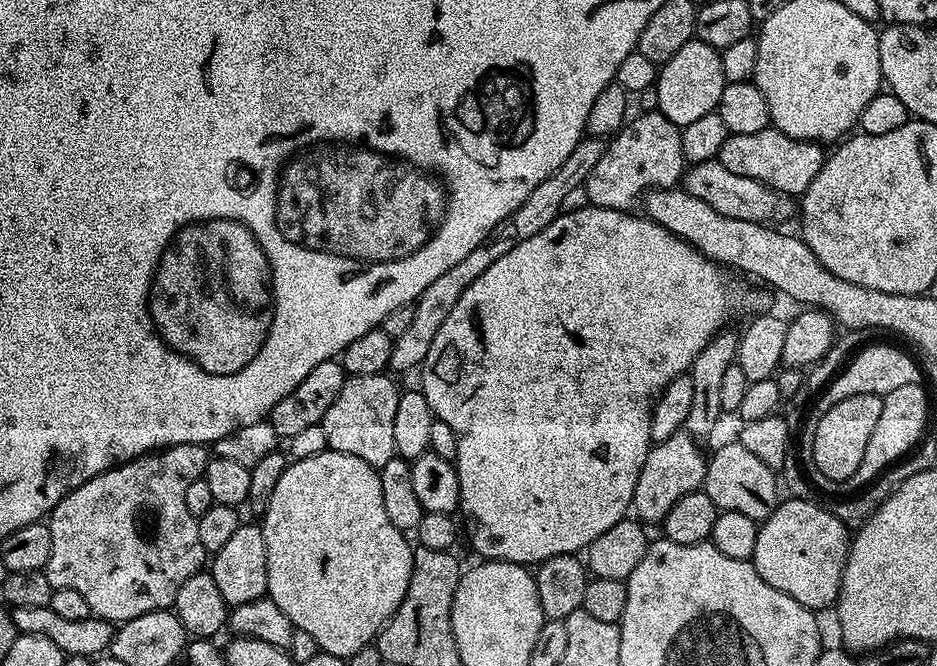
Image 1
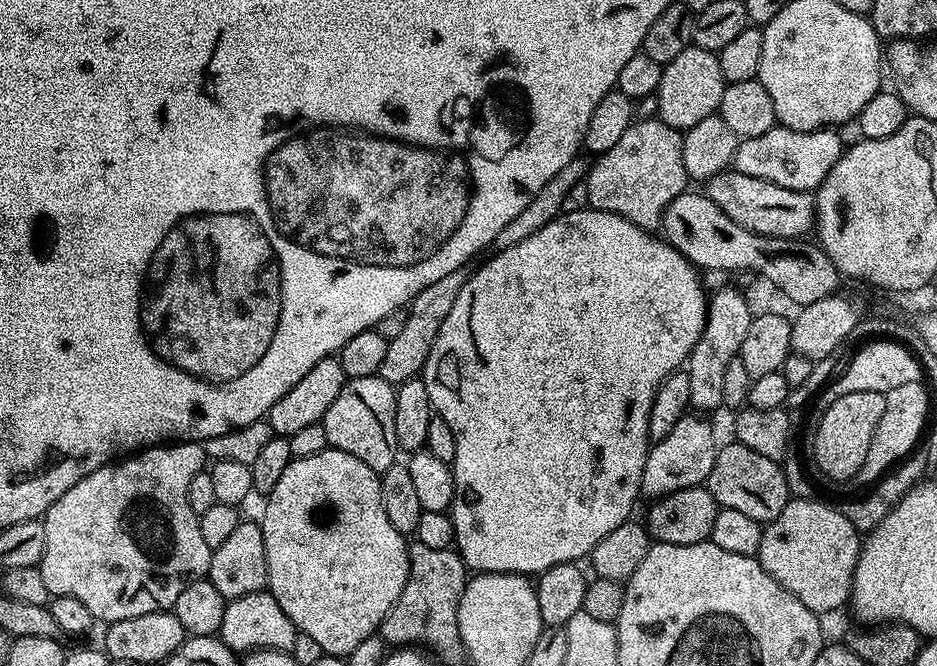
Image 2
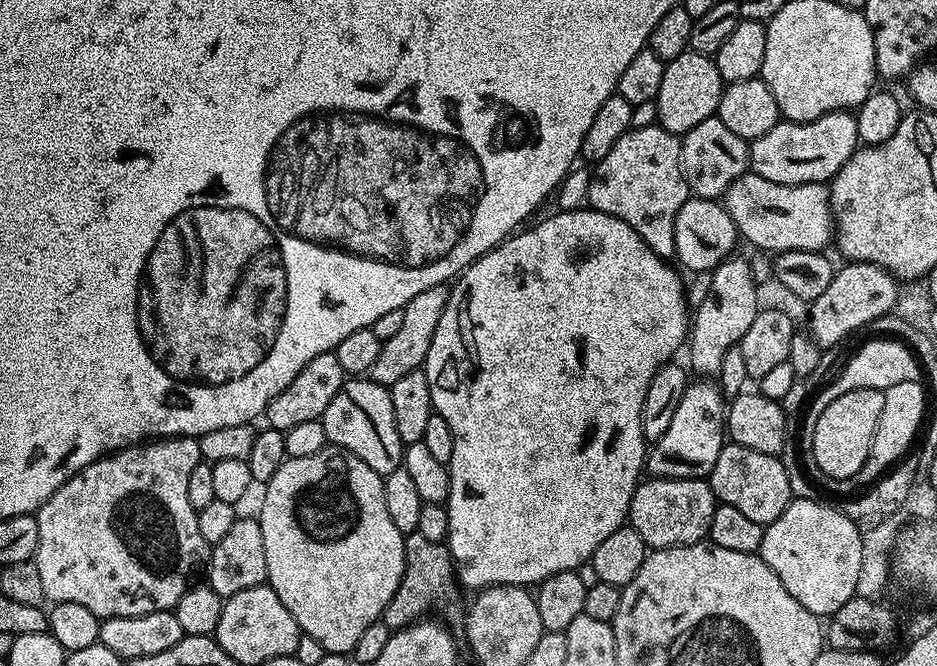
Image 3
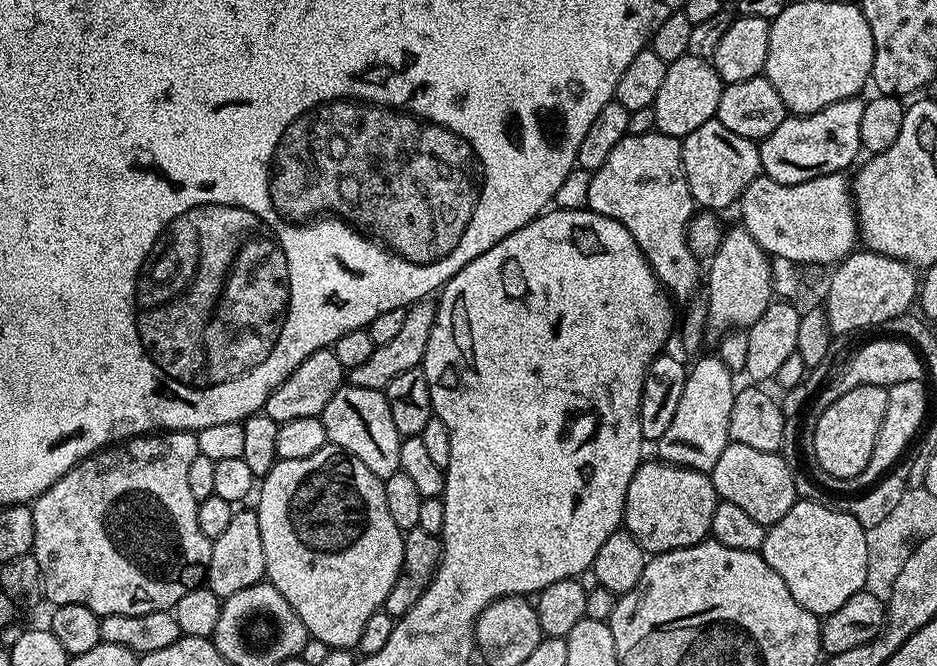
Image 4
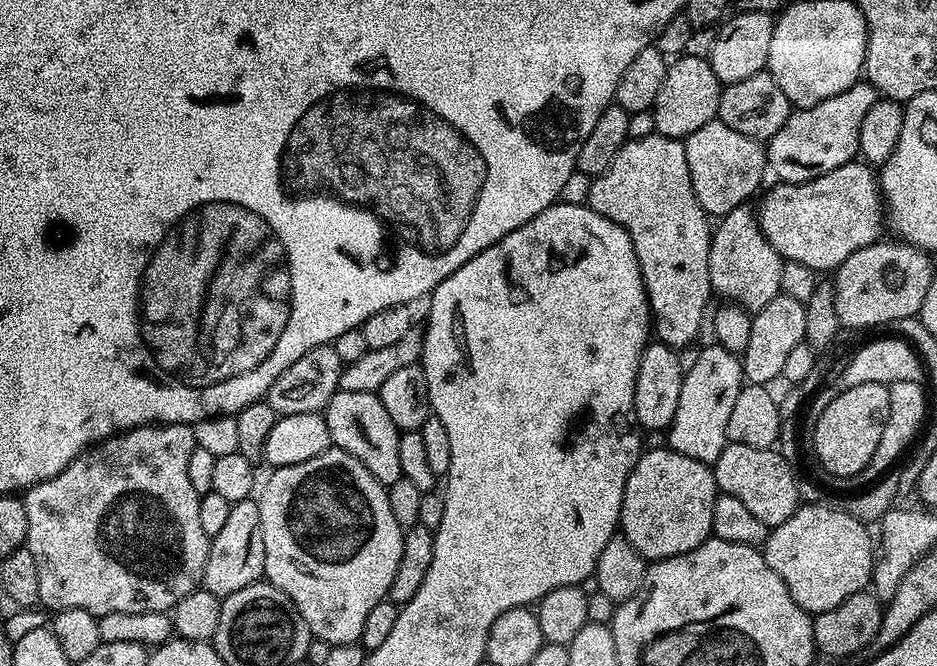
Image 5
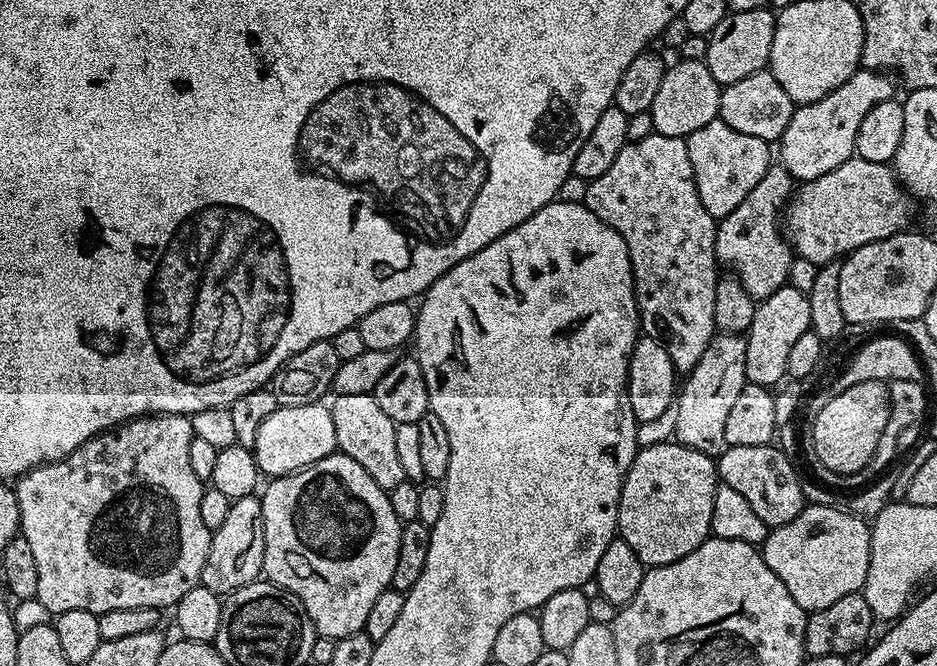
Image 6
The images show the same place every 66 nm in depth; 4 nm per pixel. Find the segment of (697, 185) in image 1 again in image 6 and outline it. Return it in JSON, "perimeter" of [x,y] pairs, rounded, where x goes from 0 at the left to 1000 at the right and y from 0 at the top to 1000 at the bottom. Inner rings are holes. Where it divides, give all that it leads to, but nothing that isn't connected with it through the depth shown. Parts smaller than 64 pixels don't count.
{"perimeter":[[[910,237],[886,255],[886,261],[877,261],[877,267],[857,272],[841,302],[835,324],[835,342],[850,384],[874,398],[887,396],[928,363],[937,363],[966,347],[972,338],[969,335],[973,330],[973,311],[975,302],[969,284],[956,269],[955,257],[948,246]]]}

